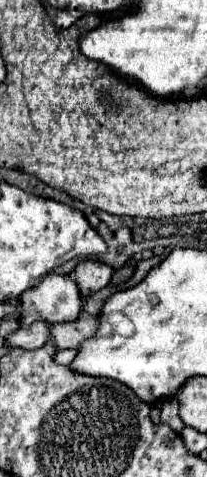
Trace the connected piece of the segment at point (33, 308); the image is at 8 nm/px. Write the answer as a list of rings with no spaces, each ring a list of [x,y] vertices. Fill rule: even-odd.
[[[45,275],[39,285],[21,295],[19,325],[29,329],[35,321],[75,321],[81,313],[81,293],[69,275]]]

